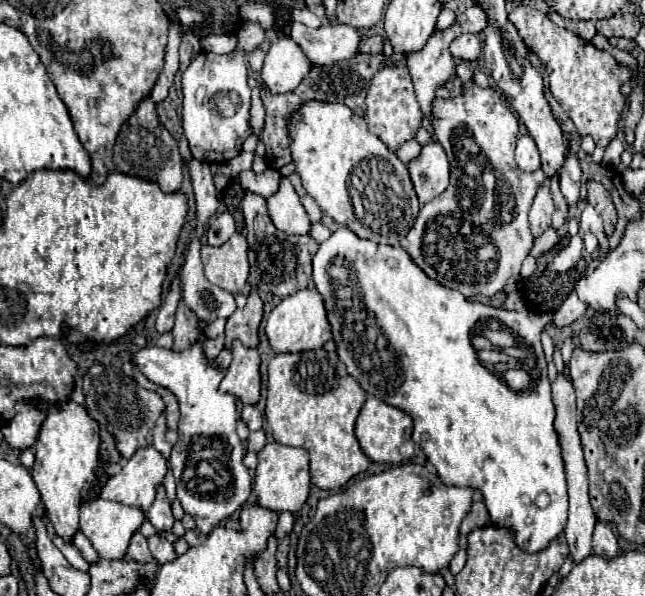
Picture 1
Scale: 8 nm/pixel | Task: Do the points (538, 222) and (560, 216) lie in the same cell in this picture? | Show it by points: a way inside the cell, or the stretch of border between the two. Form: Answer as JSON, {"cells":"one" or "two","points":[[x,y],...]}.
{"cells":"two","points":[[548,181],[550,192],[555,204],[555,210],[551,219],[551,227]]}

